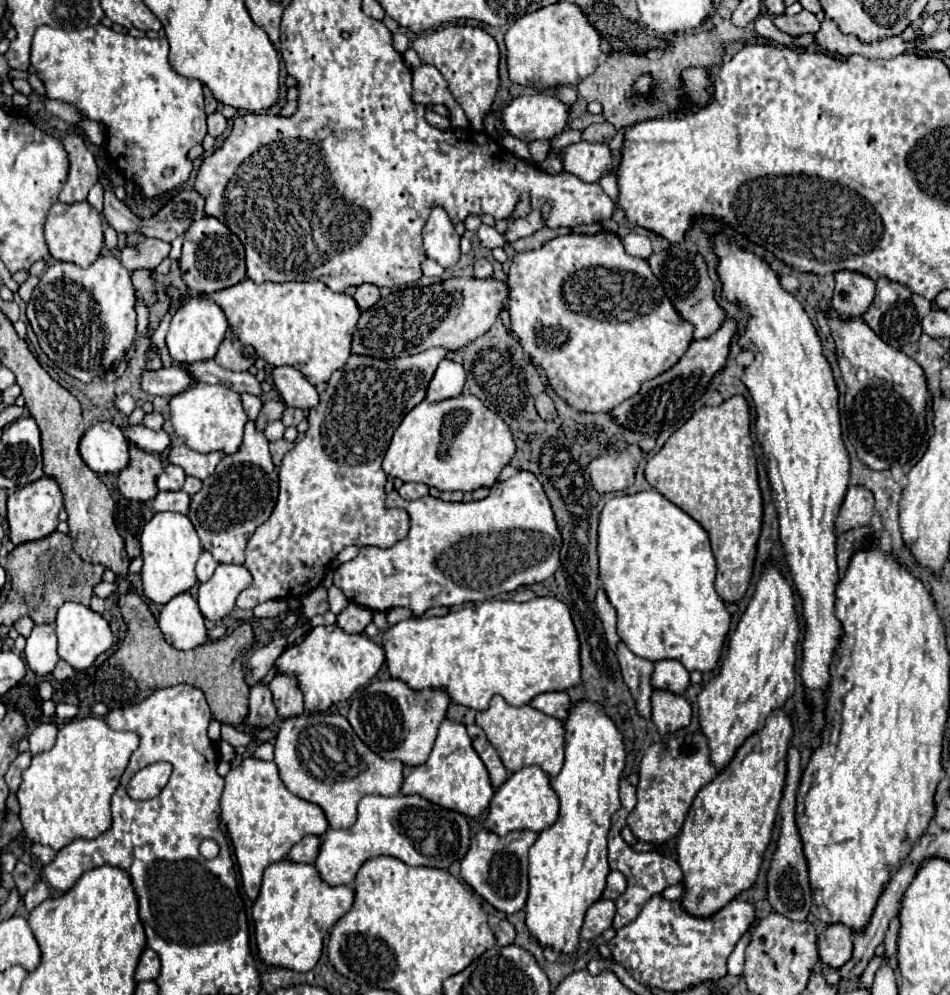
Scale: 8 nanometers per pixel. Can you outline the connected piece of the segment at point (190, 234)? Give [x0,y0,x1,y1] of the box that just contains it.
[179,217,245,293]

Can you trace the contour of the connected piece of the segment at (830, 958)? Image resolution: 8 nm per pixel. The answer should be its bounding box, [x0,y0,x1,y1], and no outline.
[819,925,853,969]

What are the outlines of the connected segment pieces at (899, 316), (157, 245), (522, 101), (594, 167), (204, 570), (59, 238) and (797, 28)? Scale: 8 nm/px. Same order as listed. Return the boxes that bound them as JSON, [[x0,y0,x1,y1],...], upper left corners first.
[[863,279,931,349],[120,238,170,272],[501,95,569,141],[561,141,617,183],[195,551,217,583],[45,201,105,267],[773,11,819,35]]

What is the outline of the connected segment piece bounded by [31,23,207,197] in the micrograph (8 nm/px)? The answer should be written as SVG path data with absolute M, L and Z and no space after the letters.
M101 23L73 31L43 25L33 37L31 65L37 69L49 99L71 103L89 119L105 123L107 155L111 165L125 177L133 179L145 197L163 195L189 179L193 163L187 159L187 151L201 143L207 133L203 85L197 79L175 73L169 63L169 43L165 37L135 39L131 35L115 33Z

